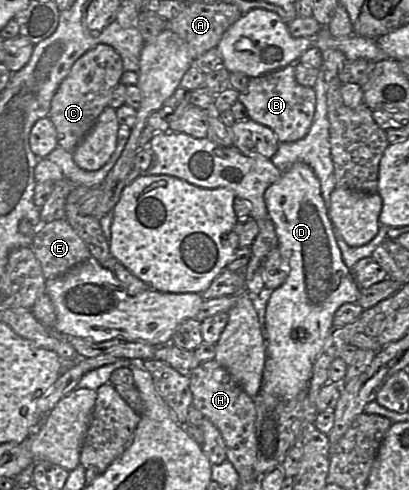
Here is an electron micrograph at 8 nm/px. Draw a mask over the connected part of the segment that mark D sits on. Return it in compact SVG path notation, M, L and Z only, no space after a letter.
M303 162L294 163L277 182L265 190L264 200L268 217L275 227L278 248L287 267L287 278L280 287L270 293L265 308L266 360L261 391L288 401L308 387L314 363L334 329L335 312L344 303L355 303L360 296L361 288L342 260L335 238L335 228L321 194L320 181L309 165Z

